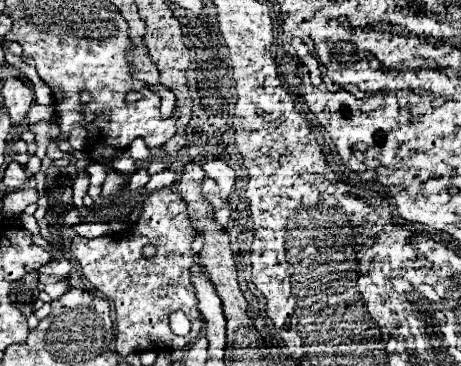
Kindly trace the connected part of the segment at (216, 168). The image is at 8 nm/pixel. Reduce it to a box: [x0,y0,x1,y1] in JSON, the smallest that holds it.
[202,158,234,198]

